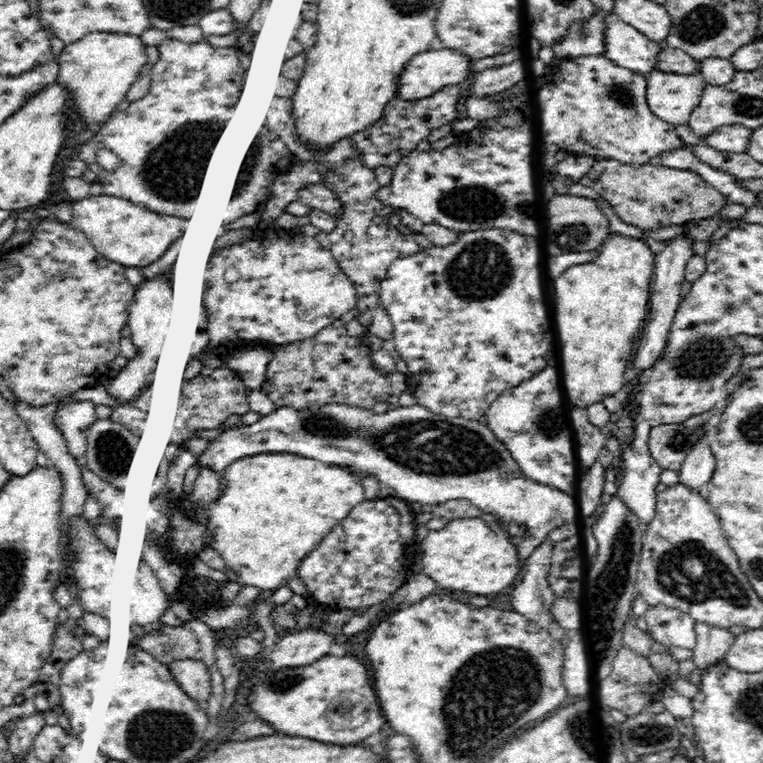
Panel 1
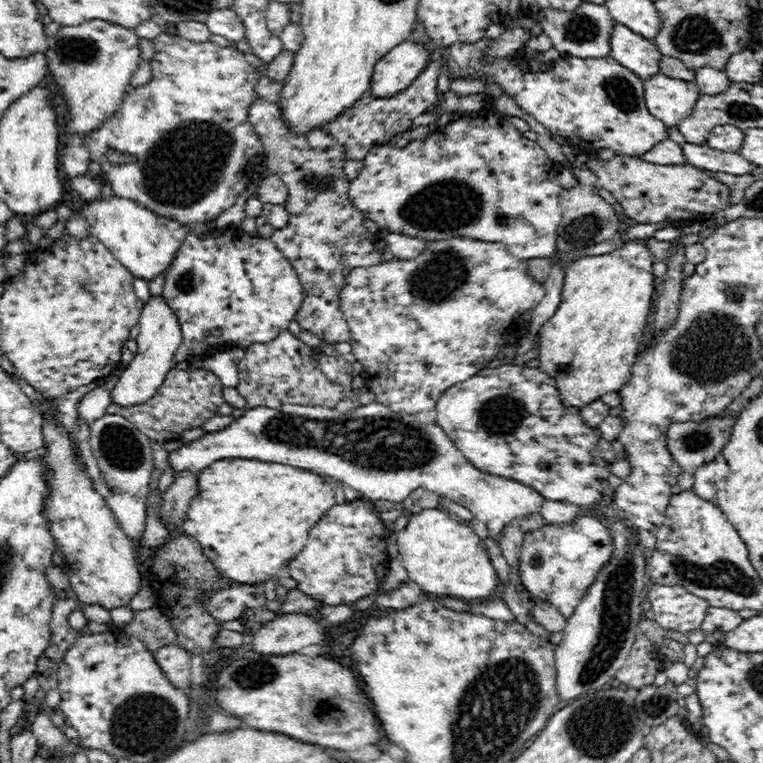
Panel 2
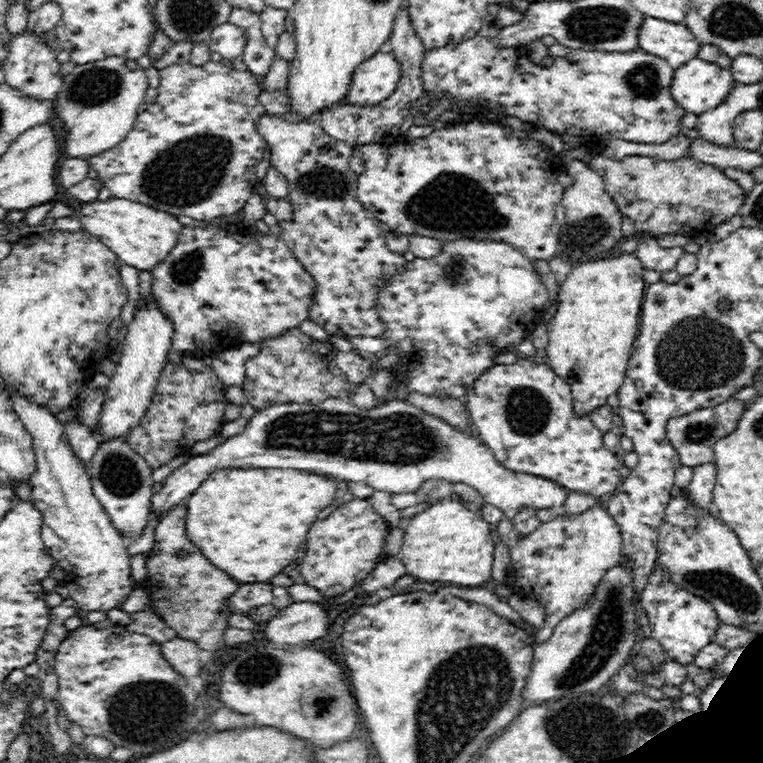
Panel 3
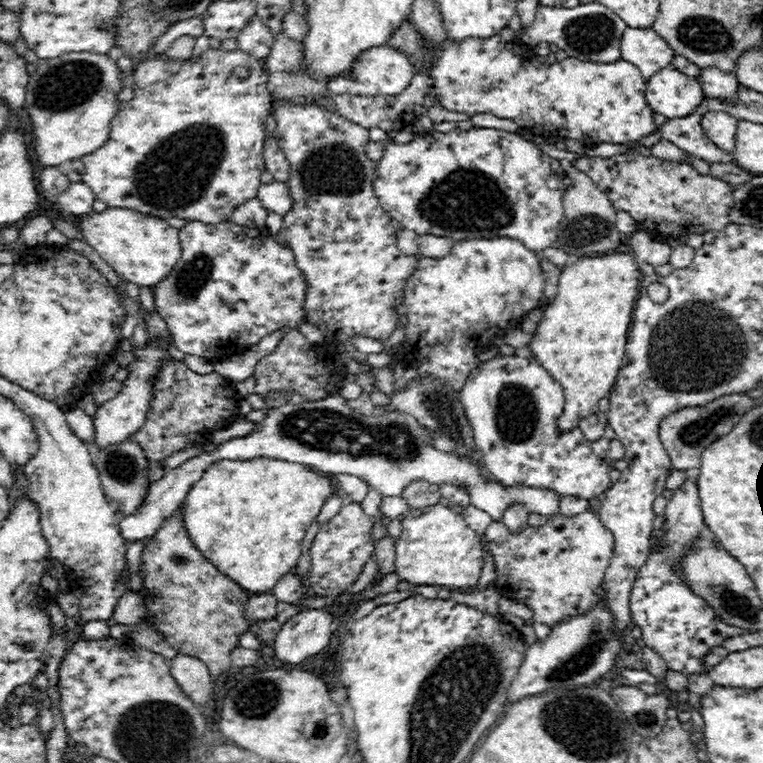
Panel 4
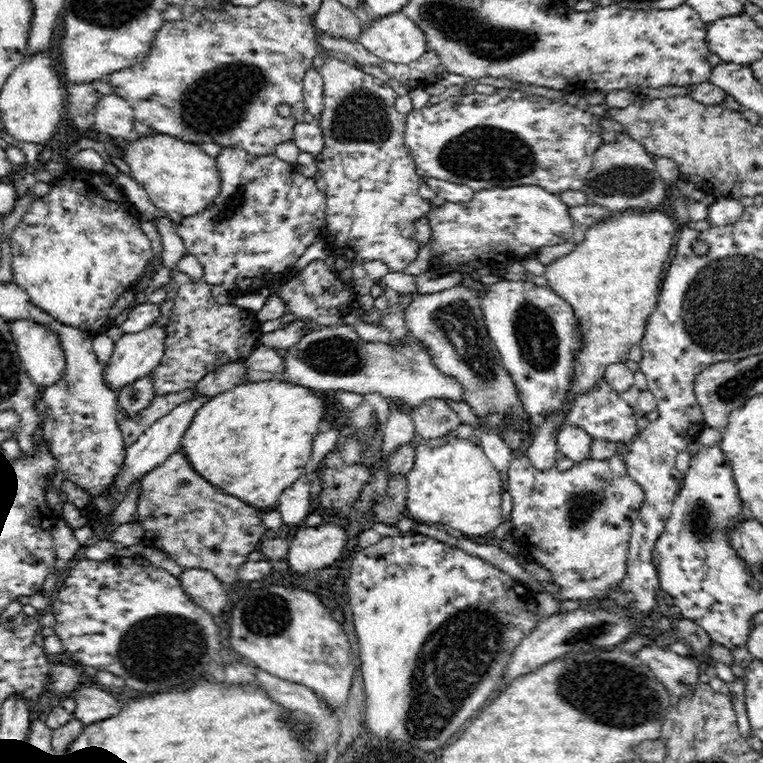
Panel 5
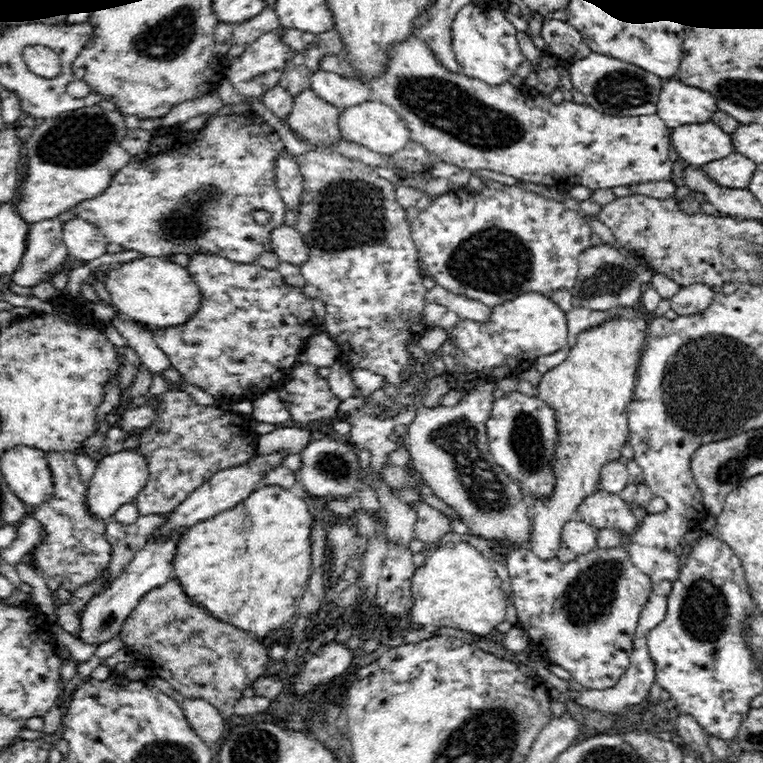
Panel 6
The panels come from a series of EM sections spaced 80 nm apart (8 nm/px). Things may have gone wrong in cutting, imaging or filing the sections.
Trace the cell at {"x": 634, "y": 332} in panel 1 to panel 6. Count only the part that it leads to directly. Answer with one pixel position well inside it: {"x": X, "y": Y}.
{"x": 590, "y": 390}

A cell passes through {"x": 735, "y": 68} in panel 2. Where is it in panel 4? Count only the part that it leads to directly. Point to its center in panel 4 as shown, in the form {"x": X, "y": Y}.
{"x": 755, "y": 71}

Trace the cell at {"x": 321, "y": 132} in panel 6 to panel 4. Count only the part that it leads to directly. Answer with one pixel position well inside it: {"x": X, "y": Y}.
{"x": 288, "y": 54}

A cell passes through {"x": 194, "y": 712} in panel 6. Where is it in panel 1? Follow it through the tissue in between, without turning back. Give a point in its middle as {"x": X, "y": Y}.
{"x": 192, "y": 676}

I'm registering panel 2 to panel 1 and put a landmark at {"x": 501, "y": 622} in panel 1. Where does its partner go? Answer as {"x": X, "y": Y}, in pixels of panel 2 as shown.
{"x": 501, "y": 631}

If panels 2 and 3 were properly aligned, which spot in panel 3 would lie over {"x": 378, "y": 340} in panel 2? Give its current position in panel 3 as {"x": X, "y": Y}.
{"x": 406, "y": 334}

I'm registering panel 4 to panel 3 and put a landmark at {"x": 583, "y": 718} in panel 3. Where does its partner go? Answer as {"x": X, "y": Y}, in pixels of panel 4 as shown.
{"x": 579, "y": 713}

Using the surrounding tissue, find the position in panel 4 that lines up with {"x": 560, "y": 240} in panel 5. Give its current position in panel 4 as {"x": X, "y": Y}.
{"x": 535, "y": 300}

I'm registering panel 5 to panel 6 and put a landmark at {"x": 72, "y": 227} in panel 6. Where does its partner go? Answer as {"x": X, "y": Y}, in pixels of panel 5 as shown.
{"x": 101, "y": 99}

